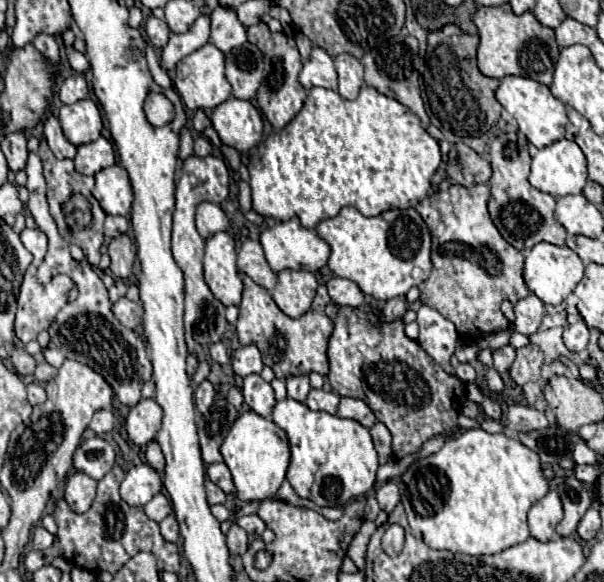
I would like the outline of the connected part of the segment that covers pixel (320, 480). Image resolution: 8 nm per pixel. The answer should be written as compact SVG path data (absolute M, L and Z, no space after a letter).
M285 398L275 404L271 420L287 434L291 462L287 480L293 490L317 506L341 506L351 498L363 496L375 484L377 452L371 434L355 420L313 412L303 402Z

